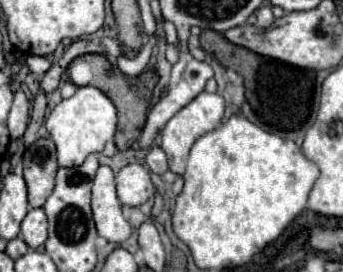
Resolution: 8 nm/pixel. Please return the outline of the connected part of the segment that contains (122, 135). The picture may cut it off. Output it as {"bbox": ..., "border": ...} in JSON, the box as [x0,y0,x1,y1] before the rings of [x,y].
{"bbox":[81,53,151,151],"border":[[[89,53],[89,55],[83,55],[81,59],[91,65],[91,71],[93,71],[91,85],[95,85],[97,89],[103,89],[103,93],[107,93],[107,97],[111,97],[111,101],[115,101],[115,107],[117,107],[117,113],[119,113],[119,129],[117,129],[117,135],[115,135],[115,145],[117,145],[119,151],[127,151],[139,139],[143,125],[147,121],[147,111],[149,111],[151,103],[149,103],[147,97],[139,97],[139,89],[135,89],[129,83],[129,77],[123,75],[117,65],[109,63],[105,55]]]}

